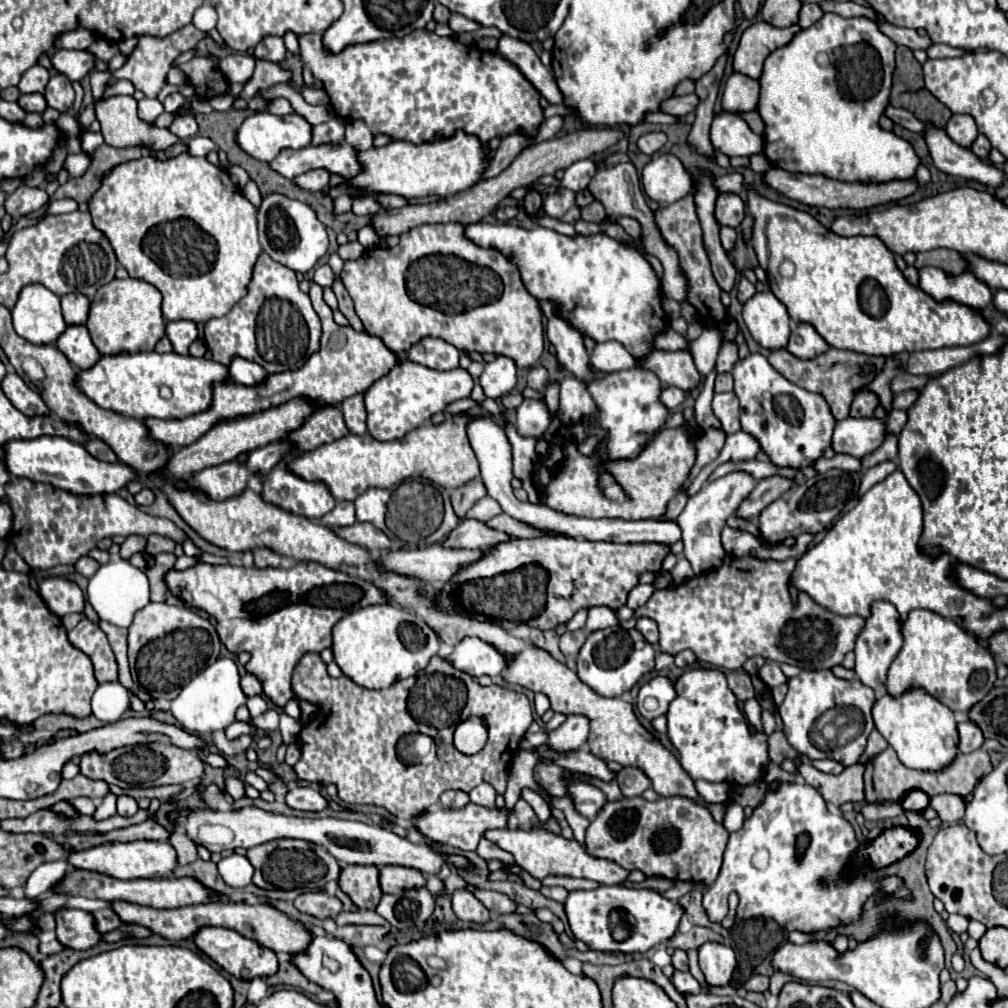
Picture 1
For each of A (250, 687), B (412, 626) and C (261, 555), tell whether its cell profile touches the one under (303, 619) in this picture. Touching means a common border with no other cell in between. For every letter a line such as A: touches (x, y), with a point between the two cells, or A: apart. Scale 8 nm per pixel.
A: touches (258, 680)
B: touches (332, 629)
C: touches (257, 566)

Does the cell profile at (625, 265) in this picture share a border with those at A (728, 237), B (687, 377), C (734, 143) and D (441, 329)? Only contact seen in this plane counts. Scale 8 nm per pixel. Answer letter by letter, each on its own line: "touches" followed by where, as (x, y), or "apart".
A: apart
B: touches (646, 356)
C: apart
D: touches (506, 256)

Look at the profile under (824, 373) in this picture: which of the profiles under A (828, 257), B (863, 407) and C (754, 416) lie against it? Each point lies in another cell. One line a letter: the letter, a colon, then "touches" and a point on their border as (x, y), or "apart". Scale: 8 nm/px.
A: touches (857, 352)
B: touches (851, 402)
C: touches (802, 387)

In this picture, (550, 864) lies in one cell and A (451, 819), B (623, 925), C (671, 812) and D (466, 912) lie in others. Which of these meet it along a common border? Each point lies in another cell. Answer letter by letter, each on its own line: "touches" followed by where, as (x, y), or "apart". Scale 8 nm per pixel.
A: touches (493, 828)
B: touches (609, 884)
C: touches (605, 858)
D: apart

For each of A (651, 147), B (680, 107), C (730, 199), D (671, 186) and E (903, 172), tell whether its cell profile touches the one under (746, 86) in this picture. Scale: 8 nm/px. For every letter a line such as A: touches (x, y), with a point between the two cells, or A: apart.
A: apart
B: apart
C: apart
D: apart
E: touches (759, 94)

